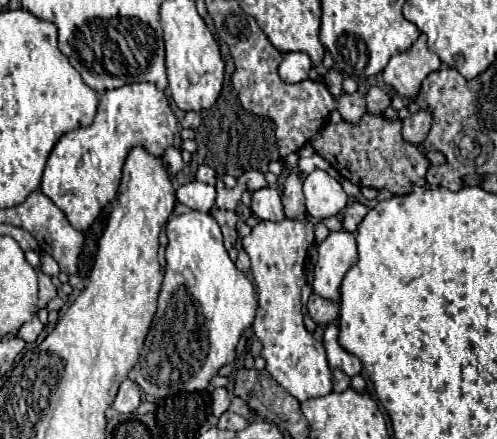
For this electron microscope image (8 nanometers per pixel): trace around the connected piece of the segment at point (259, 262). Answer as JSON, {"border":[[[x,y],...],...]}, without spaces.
{"border":[[[284,218],[282,222],[260,222],[252,228],[252,234],[242,240],[244,250],[252,262],[252,278],[258,292],[258,312],[254,320],[254,334],[262,342],[262,358],[266,360],[266,370],[276,378],[280,386],[284,386],[298,402],[306,402],[310,398],[320,398],[332,392],[332,372],[328,366],[328,358],[324,352],[322,342],[318,342],[304,326],[302,320],[302,304],[300,304],[300,290],[306,284],[304,278],[304,258],[306,250],[314,240],[314,222],[310,218],[304,220],[290,220]]]}

